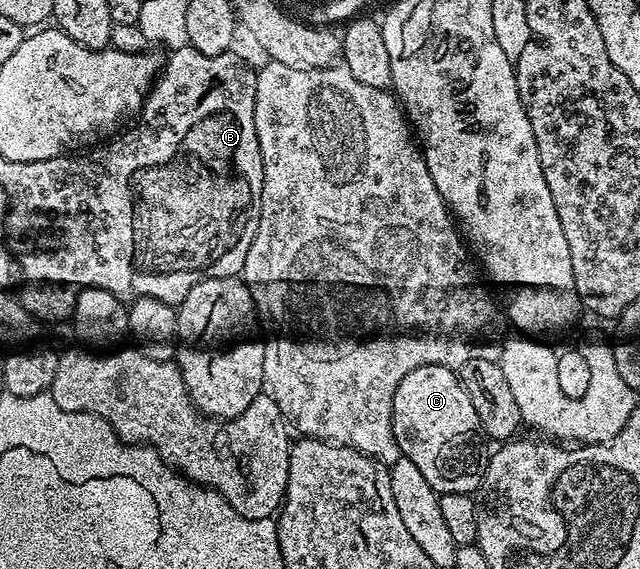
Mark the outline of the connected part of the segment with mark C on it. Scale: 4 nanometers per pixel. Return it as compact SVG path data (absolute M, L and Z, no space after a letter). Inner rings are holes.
M451 367L412 368L412 372L400 380L392 400L392 432L396 436L399 455L410 458L420 468L421 475L438 495L473 495L482 485L488 458L485 453L482 455L481 442L484 442L484 435L480 416L476 416L476 408L472 408L472 400L468 400L468 392L464 392L461 377Z

